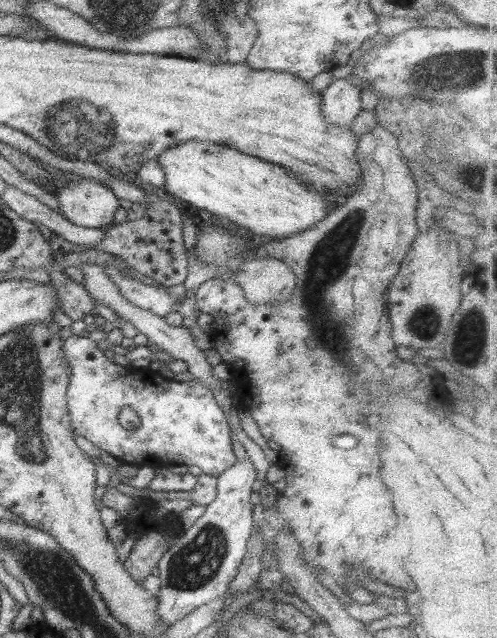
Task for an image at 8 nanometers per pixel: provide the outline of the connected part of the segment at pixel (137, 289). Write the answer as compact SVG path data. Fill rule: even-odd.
M114 265L103 266L103 274L115 284L129 303L155 315L164 316L176 311L176 307L185 301L185 296L182 300L178 300L167 294L162 287L143 284L117 271Z

